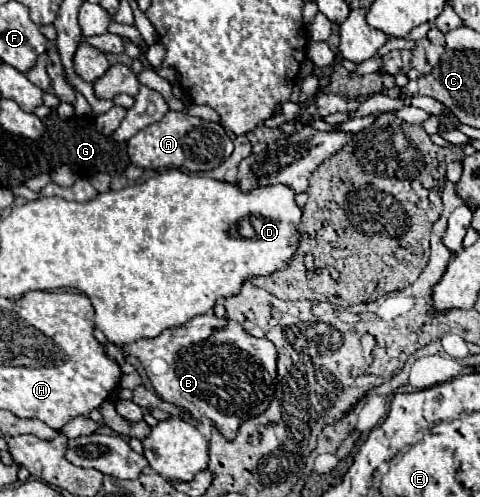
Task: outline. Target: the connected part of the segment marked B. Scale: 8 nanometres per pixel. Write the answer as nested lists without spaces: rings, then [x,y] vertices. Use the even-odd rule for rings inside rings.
[[[213,313],[199,315],[199,317],[191,319],[189,323],[181,325],[181,327],[165,329],[161,335],[157,335],[157,337],[153,337],[153,339],[139,339],[139,341],[135,341],[135,343],[131,343],[131,345],[125,345],[125,353],[135,355],[135,357],[141,361],[141,365],[145,367],[147,377],[149,377],[149,381],[151,381],[151,385],[153,385],[153,389],[155,389],[155,393],[159,395],[161,401],[167,401],[167,403],[175,403],[175,405],[179,405],[179,407],[185,407],[185,409],[187,409],[189,413],[193,413],[193,417],[195,417],[197,421],[201,421],[203,425],[213,425],[213,427],[217,427],[227,441],[233,441],[233,439],[235,439],[241,423],[245,423],[247,419],[253,419],[253,417],[265,413],[267,407],[269,407],[269,403],[271,403],[271,399],[273,399],[273,395],[275,395],[275,385],[277,385],[277,349],[275,349],[275,345],[273,345],[271,341],[267,341],[267,339],[257,339],[257,337],[249,335],[239,323],[235,323],[235,321],[227,319],[227,317],[219,319],[219,317],[215,317]]]

